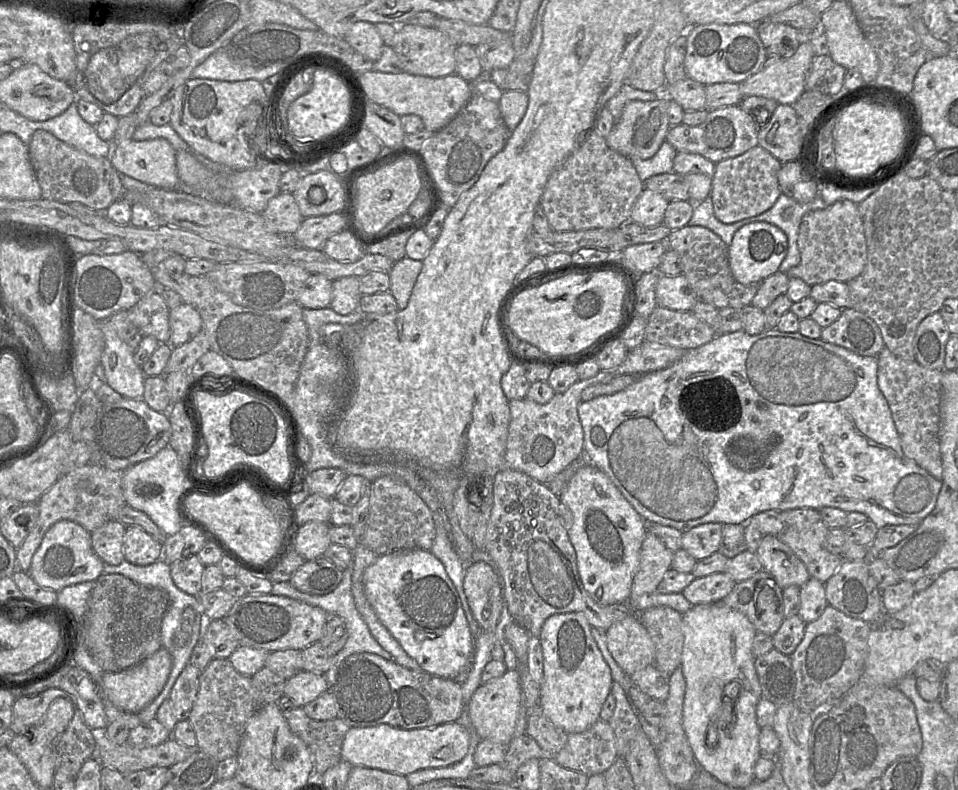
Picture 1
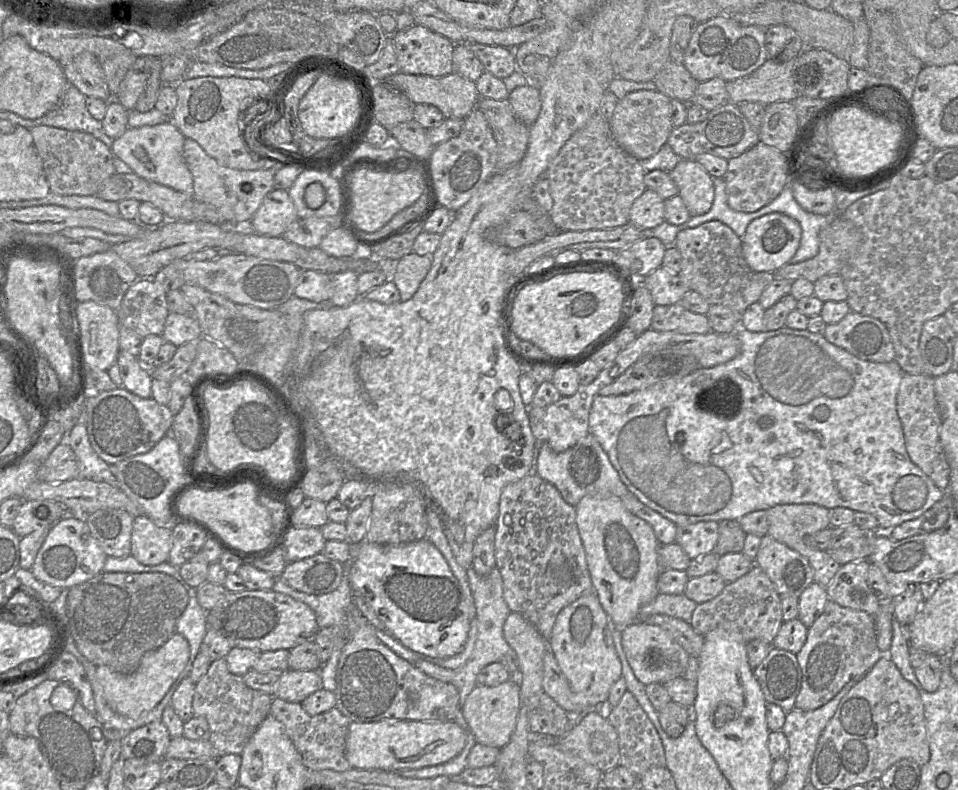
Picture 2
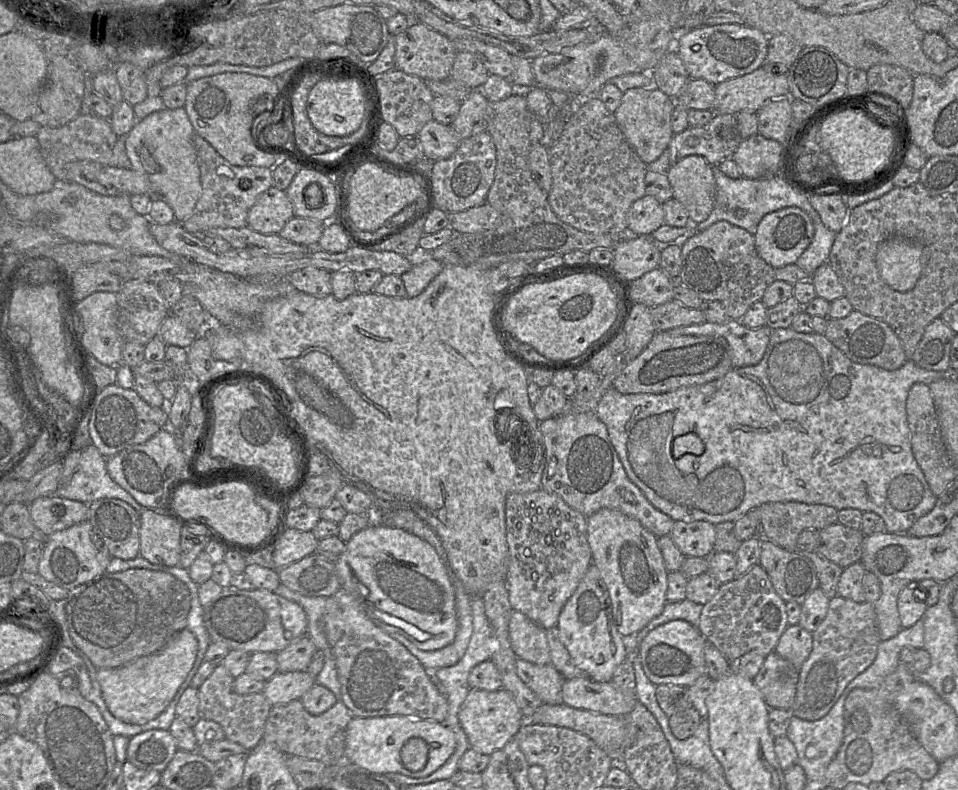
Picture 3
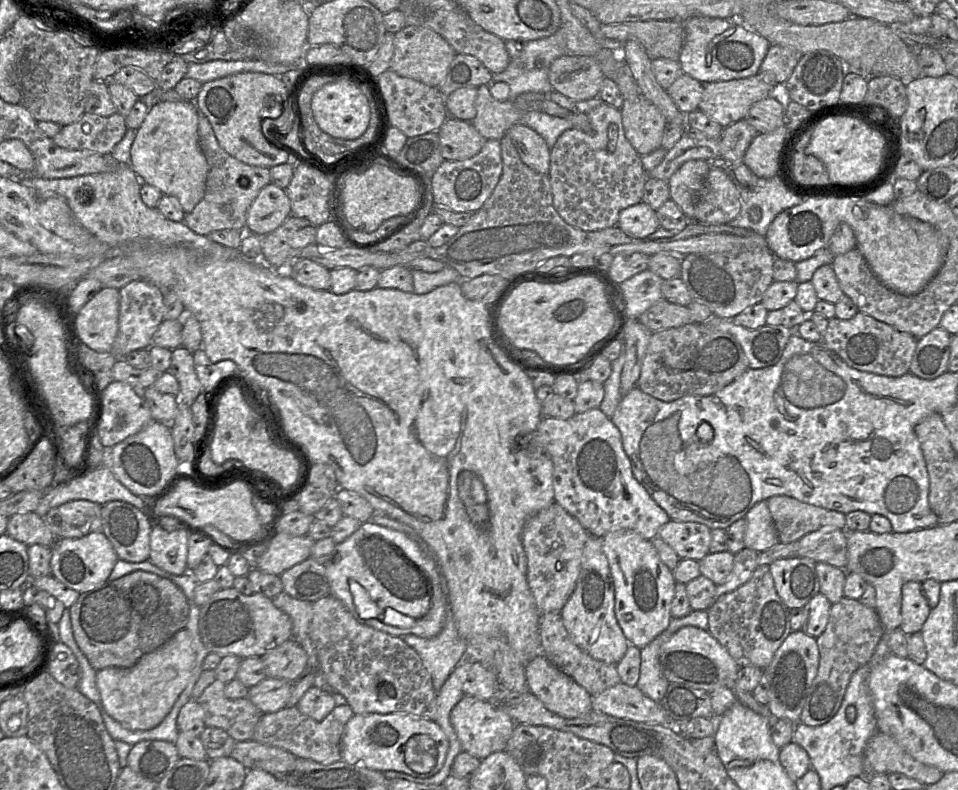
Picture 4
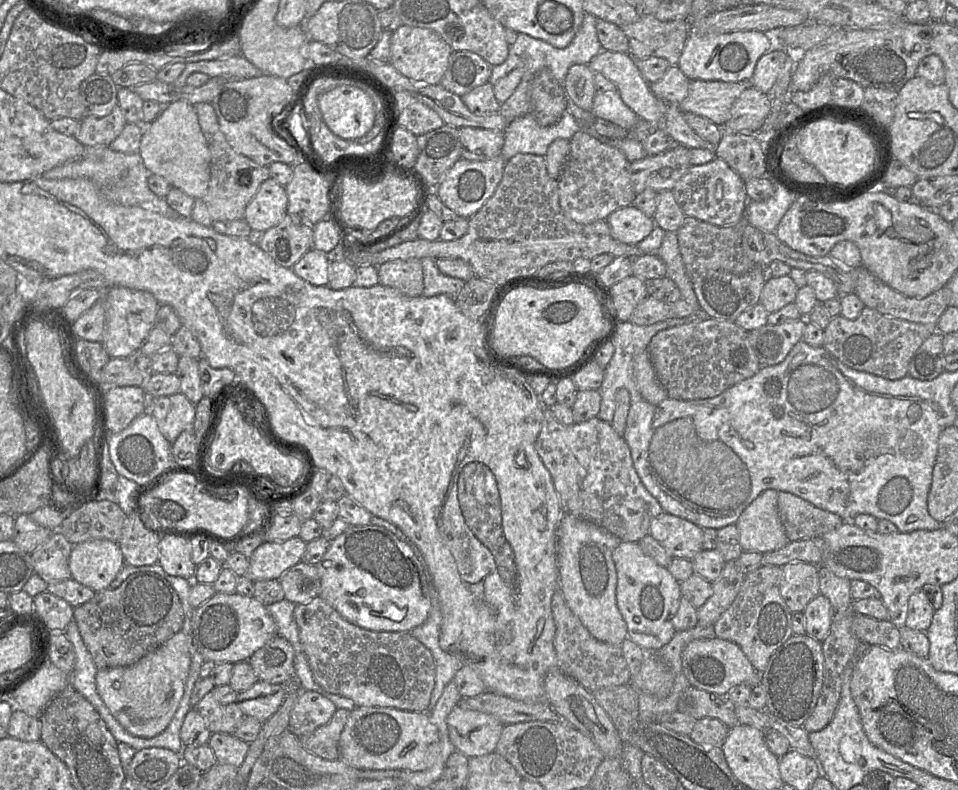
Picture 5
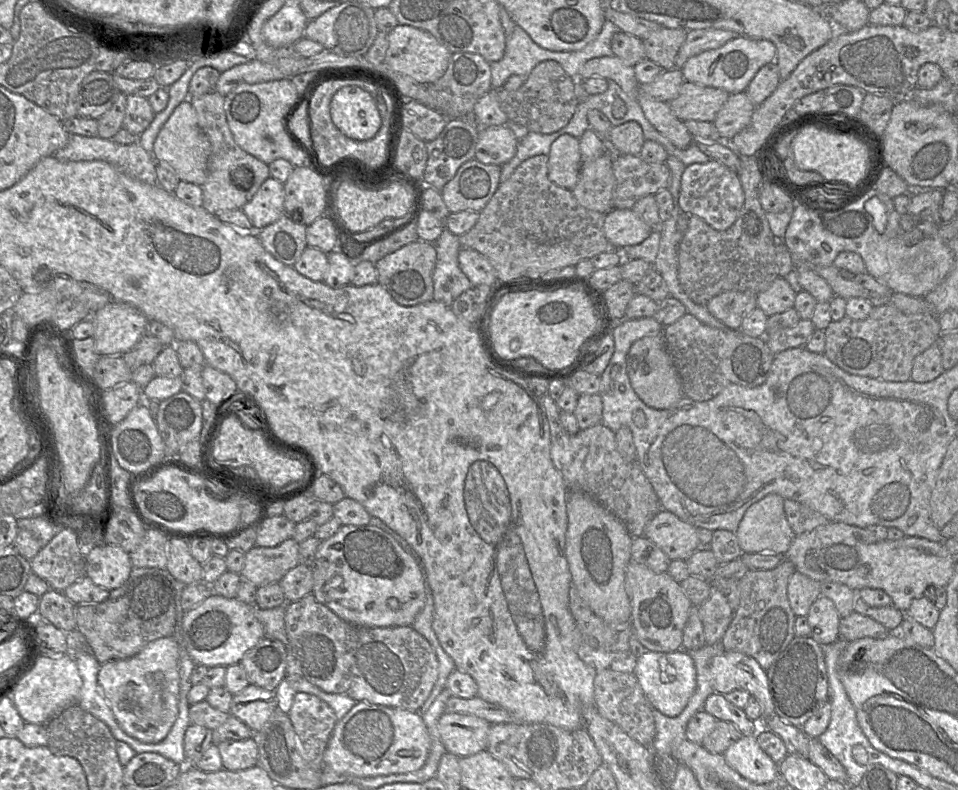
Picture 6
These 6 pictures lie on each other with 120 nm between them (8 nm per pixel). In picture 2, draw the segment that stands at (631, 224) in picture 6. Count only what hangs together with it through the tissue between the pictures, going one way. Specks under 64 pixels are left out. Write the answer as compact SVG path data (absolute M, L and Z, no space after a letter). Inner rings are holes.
M646 189L630 209L630 222L642 230L653 230L664 220L665 200L656 192Z

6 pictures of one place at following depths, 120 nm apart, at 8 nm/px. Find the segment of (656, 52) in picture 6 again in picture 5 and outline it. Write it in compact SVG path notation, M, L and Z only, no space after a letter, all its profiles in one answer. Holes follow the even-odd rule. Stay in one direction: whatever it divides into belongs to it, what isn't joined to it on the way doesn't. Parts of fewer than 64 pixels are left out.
M640 15L636 22L620 28L628 39L632 58L663 58L670 66L678 66L689 36L688 20L660 21L652 15Z

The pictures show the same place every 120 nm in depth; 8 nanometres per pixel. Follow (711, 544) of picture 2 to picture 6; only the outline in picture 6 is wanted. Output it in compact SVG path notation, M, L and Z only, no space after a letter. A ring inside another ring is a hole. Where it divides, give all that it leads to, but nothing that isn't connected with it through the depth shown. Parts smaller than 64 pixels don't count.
M661 509L646 525L643 536L655 543L672 560L686 561L697 551L696 527Z

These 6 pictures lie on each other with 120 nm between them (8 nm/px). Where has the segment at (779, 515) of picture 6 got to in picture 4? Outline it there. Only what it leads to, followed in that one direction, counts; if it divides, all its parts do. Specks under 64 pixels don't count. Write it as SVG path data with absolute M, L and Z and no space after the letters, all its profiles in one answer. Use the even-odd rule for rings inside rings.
M766 500L756 503L744 517L747 521L745 547L761 553L779 543Z

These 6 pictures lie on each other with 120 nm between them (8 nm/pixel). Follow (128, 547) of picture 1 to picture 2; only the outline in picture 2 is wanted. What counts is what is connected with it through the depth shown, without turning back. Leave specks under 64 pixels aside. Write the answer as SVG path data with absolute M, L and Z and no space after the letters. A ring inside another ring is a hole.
M147 515L134 518L131 533L131 552L144 565L167 562L172 548L172 524L158 526Z

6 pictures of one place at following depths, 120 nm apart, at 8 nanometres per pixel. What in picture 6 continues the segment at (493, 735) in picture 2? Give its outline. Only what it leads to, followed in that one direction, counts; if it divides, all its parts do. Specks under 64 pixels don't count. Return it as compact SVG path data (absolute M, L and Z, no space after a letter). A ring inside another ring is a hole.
M444 713L438 722L441 741L448 753L467 757L487 750L491 724L470 714Z

